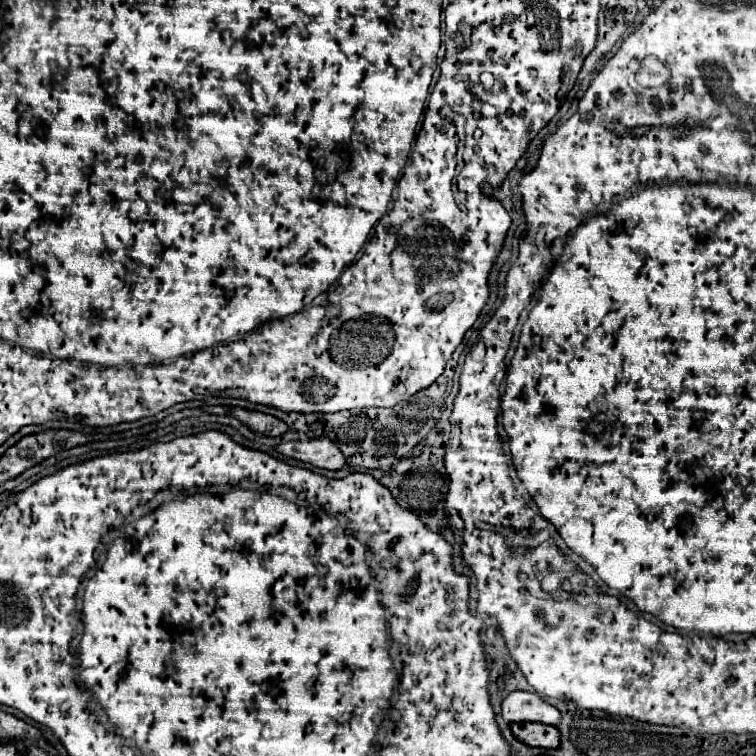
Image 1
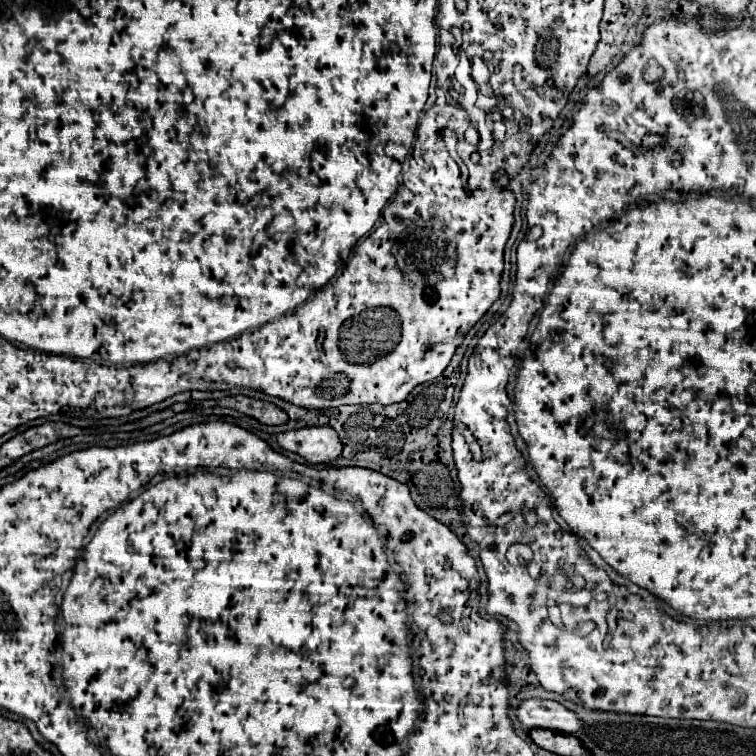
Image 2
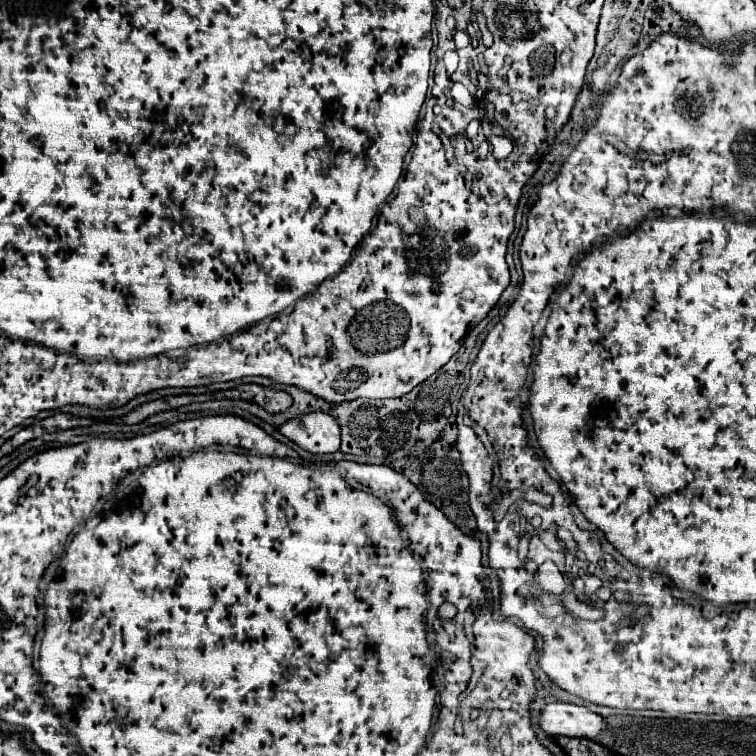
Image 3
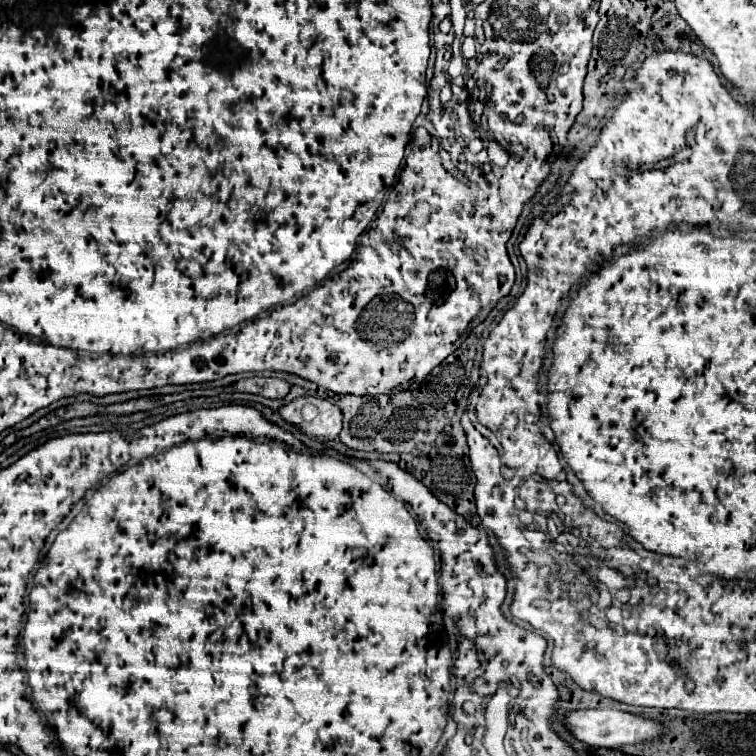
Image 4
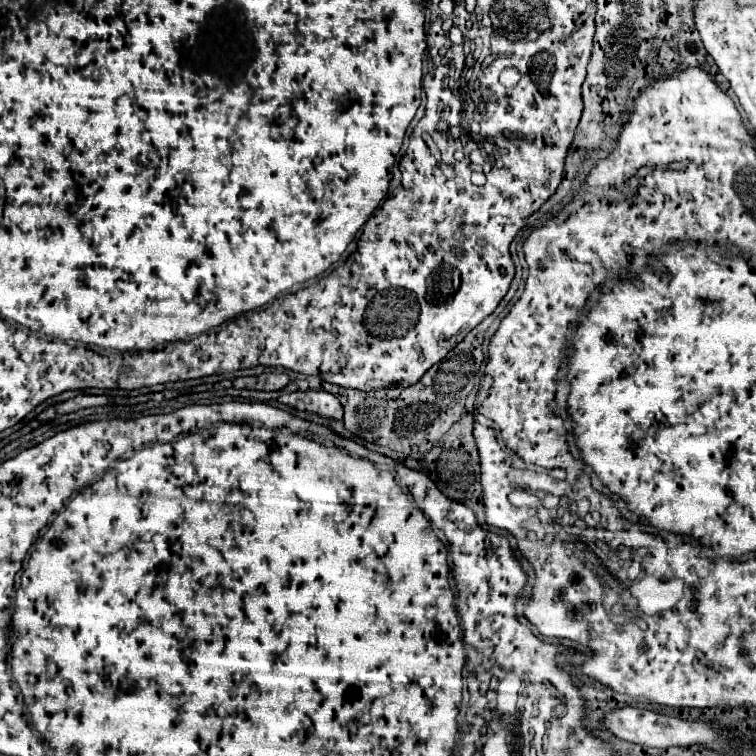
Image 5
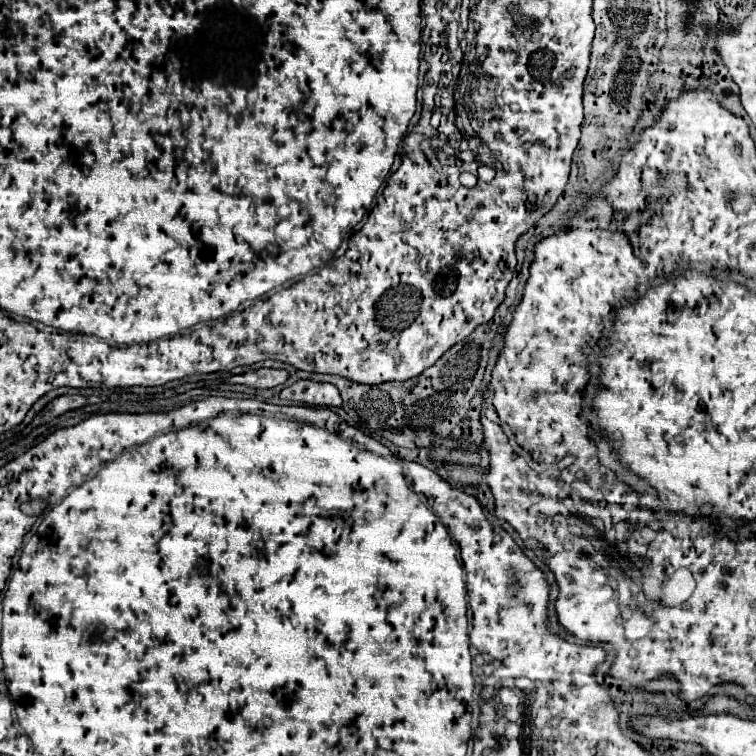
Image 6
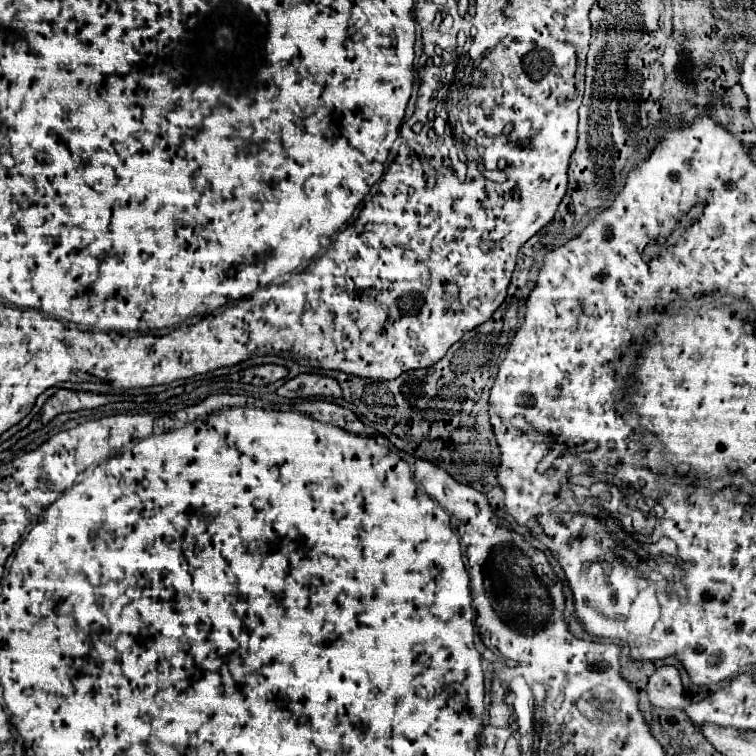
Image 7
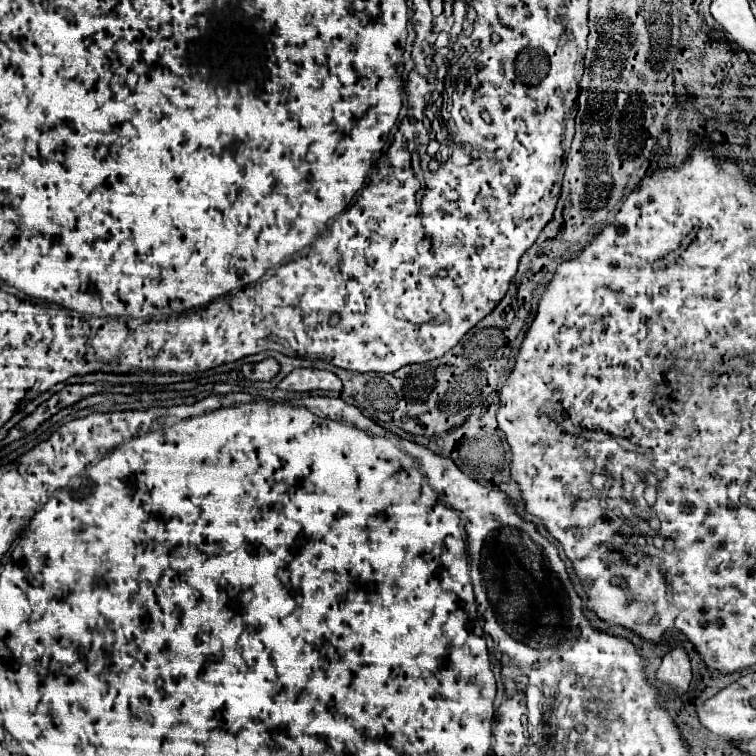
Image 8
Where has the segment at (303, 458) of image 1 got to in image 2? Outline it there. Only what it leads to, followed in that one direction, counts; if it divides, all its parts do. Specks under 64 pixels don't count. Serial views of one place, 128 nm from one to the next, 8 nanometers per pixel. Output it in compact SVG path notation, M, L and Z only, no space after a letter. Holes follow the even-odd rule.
M306 426L288 430L280 432L276 438L284 450L300 454L310 464L332 462L342 452L338 434L330 426Z

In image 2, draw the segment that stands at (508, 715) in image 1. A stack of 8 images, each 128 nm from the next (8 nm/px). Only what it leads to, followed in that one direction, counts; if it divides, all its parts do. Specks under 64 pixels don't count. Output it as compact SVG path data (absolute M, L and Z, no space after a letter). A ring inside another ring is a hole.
M524 700L518 706L518 720L528 728L546 728L566 734L576 734L584 728L582 718L554 700Z

